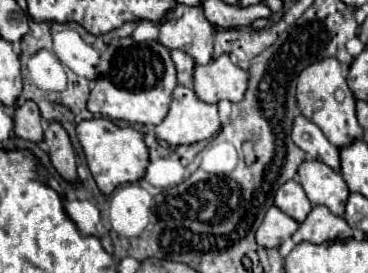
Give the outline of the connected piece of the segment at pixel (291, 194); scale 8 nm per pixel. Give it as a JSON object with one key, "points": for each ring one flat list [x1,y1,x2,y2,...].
{"points":[[295,179,281,185,281,189,275,195,275,205,283,213,293,217,297,223,303,223,305,217,311,213,311,203,309,203,303,187]]}

